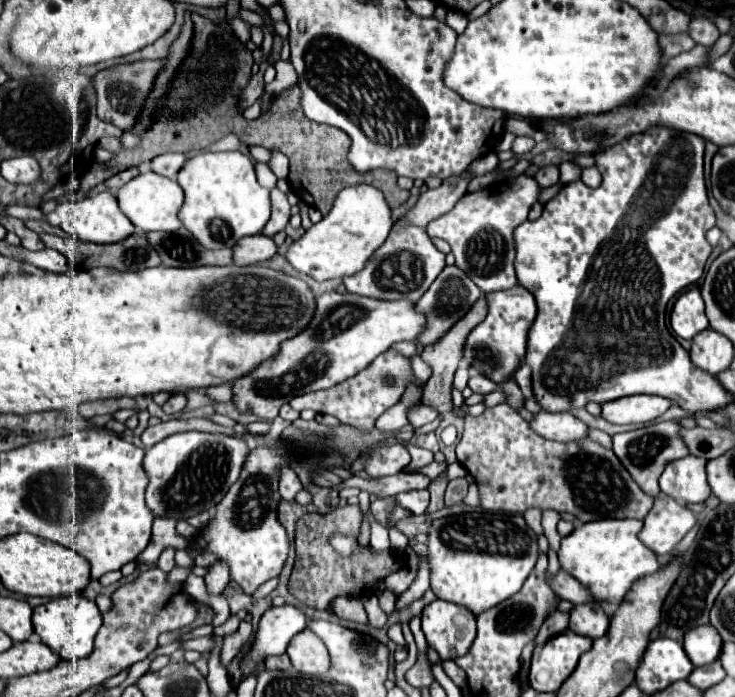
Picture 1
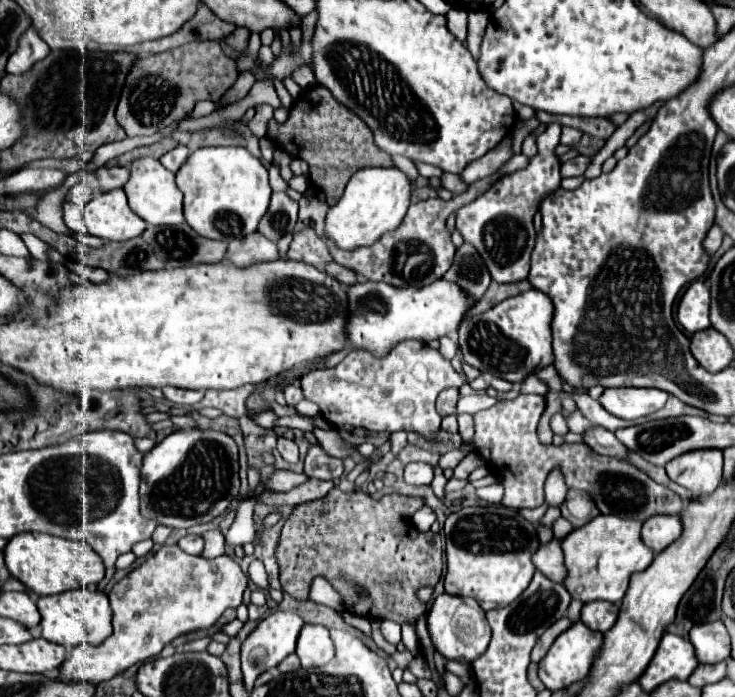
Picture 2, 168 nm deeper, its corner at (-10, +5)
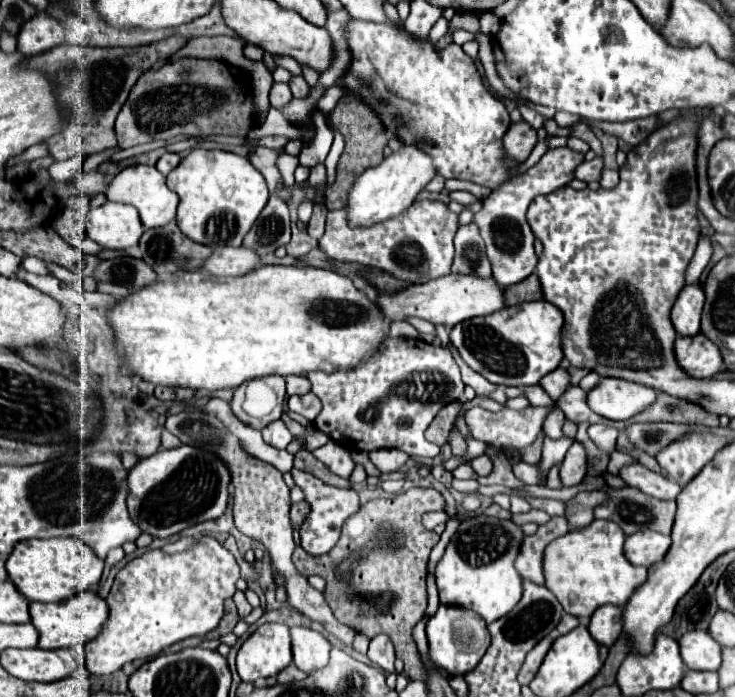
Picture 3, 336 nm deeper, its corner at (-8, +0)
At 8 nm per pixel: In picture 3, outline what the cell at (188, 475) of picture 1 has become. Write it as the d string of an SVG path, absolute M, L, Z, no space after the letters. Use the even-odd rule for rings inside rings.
M182 445L178 449L160 449L156 455L140 459L128 473L128 513L132 515L132 521L148 535L152 537L170 537L174 533L180 533L182 529L208 521L208 519L218 519L226 505L228 505L228 485L230 485L230 475L224 463L202 449Z

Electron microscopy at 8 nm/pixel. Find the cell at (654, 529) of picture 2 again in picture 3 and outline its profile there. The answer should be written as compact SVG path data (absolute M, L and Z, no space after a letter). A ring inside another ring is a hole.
M652 529L638 531L630 535L624 543L626 559L632 565L642 565L642 567L650 567L662 561L668 549L670 549L670 537Z

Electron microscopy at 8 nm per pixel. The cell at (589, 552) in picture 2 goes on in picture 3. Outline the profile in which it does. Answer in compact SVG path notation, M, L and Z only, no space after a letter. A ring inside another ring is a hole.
M592 521L588 527L568 531L548 543L544 551L546 587L560 599L568 615L588 621L602 605L626 605L628 597L646 581L646 569L634 567L624 557L624 531L612 521Z

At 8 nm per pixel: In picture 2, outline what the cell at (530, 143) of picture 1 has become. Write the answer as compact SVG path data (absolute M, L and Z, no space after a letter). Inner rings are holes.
M550 124L542 134L536 136L538 154L530 158L524 170L502 176L492 184L488 192L478 196L472 204L456 212L456 230L464 242L470 242L482 256L492 280L500 284L512 284L528 278L530 252L534 248L536 230L532 218L540 202L560 188L560 164L554 156L554 148L560 140L560 124Z

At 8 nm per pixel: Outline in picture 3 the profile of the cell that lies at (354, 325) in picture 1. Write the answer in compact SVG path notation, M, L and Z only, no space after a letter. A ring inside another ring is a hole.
M452 273L420 285L410 285L408 289L394 295L380 295L376 301L390 321L404 321L404 317L414 315L434 325L440 323L446 327L454 327L456 323L478 315L496 313L498 309L506 307L504 287L498 287L498 283L492 277L474 279L474 275L452 275Z

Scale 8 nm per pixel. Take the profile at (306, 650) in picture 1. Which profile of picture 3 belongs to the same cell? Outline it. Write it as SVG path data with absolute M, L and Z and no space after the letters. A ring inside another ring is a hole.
M292 627L290 637L292 637L292 661L300 671L312 673L326 667L328 653L332 647L322 633L306 627Z

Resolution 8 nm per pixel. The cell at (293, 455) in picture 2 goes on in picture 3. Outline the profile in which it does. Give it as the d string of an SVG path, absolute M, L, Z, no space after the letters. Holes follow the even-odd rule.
M276 419L268 427L264 427L262 437L272 447L286 447L292 441L292 433L288 431L288 427L286 427L286 423L282 419Z

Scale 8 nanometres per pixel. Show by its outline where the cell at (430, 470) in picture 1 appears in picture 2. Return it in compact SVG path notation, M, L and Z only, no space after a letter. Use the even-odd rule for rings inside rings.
M410 462L404 468L404 482L412 486L422 486L430 484L434 478L434 468L426 462Z

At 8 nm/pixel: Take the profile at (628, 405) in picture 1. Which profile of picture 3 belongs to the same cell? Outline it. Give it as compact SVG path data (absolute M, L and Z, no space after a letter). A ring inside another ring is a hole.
M600 379L600 383L588 391L588 407L612 421L624 421L640 413L656 399L652 387L640 383L624 383L624 379Z

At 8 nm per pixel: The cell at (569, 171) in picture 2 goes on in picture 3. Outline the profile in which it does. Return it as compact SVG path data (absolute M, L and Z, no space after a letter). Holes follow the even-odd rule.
M596 157L596 159L592 159L592 161L584 161L584 163L576 169L576 177L578 177L580 181L586 181L586 183L590 183L590 181L600 181L602 171L604 171L604 159L602 159L602 157Z

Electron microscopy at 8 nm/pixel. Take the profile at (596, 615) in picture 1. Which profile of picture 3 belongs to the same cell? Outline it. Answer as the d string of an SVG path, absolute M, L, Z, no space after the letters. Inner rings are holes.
M602 605L592 617L590 617L590 623L588 623L588 629L590 629L590 635L606 645L606 647L612 647L614 641L620 637L622 633L622 607L616 607L616 605Z

